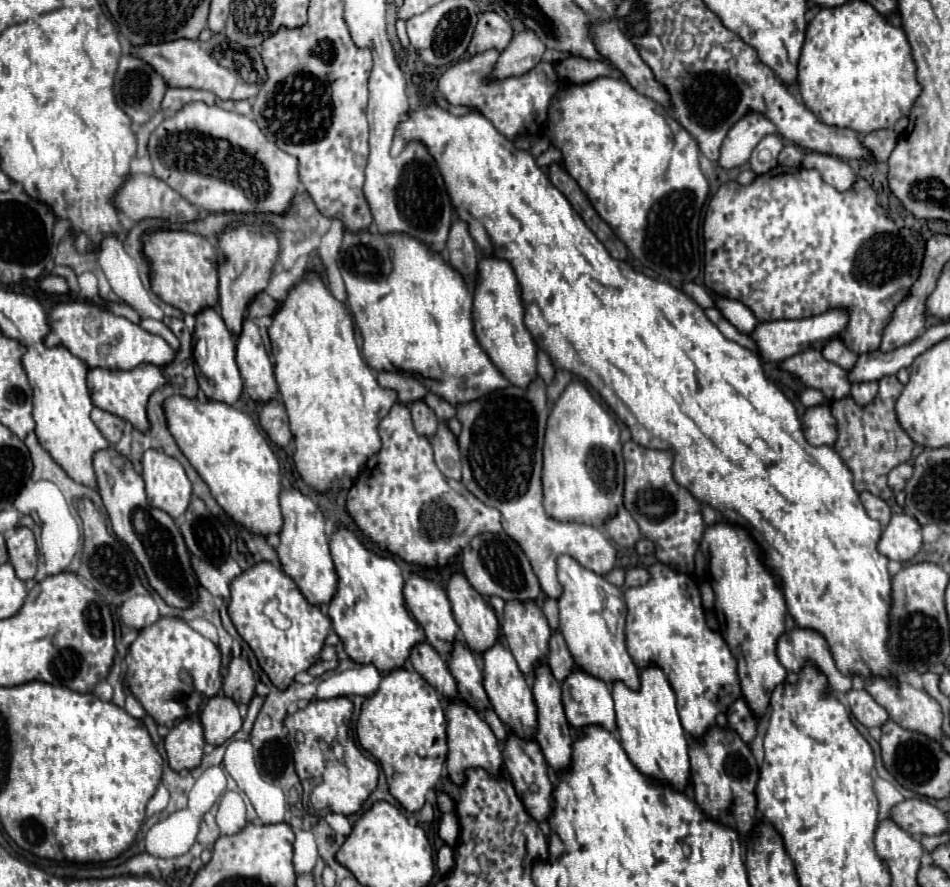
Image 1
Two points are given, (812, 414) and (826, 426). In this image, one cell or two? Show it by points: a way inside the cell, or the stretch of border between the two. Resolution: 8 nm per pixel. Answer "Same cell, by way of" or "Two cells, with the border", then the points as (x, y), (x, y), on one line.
Same cell, by way of (819, 421)

